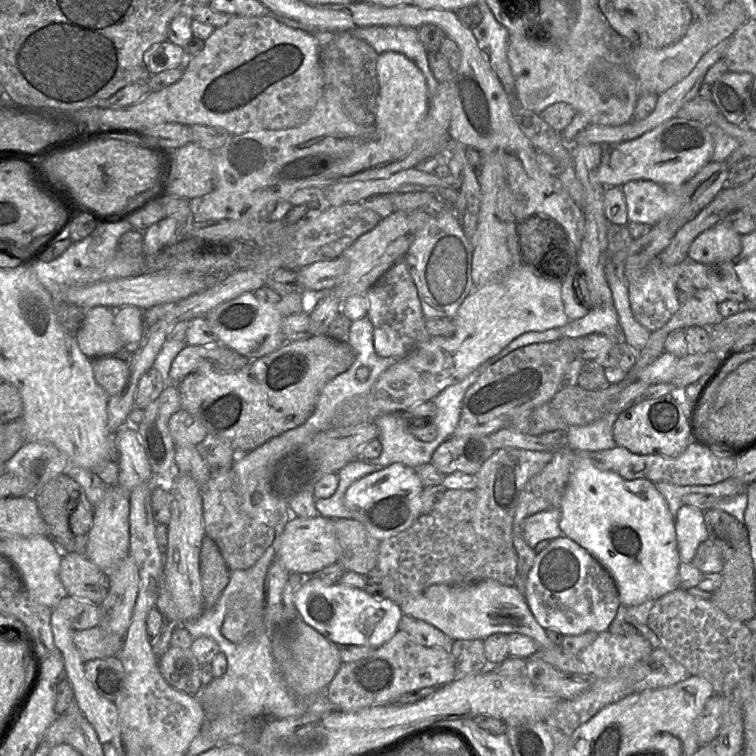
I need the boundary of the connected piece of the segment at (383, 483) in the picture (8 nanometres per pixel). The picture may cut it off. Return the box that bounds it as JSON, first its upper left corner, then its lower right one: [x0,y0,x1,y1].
[345,463,424,541]

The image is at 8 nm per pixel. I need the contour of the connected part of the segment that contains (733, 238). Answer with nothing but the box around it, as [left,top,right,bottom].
[687,222,741,265]

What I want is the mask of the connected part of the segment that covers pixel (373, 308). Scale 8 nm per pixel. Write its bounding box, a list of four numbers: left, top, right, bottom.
[364,257,455,360]

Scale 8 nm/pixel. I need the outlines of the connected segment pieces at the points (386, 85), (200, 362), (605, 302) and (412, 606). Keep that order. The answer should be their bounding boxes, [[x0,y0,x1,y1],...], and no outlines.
[[376,51,429,135],[169,343,250,384],[561,239,625,342],[399,579,556,649]]

